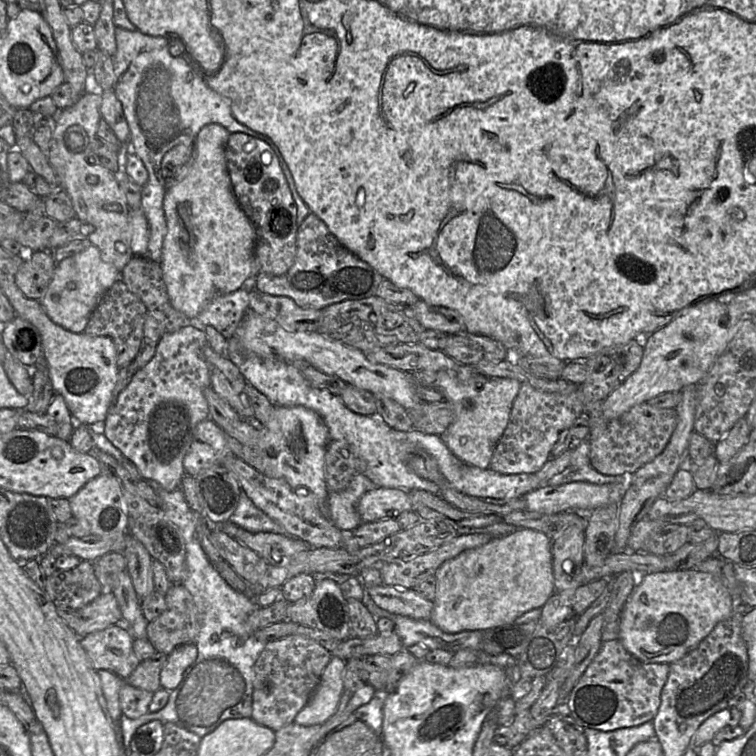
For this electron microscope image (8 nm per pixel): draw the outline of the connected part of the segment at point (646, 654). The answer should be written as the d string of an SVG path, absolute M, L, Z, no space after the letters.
M695 568L647 573L627 599L619 619L618 640L624 648L643 663L671 664L696 648L715 625L734 615L733 598L714 575Z

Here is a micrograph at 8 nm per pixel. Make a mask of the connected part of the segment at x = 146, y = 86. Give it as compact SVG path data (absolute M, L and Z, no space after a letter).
M117 26L115 36L116 53L112 56L116 75L114 92L122 104L130 130L130 150L142 160L148 172L148 180L142 187L141 209L149 225L147 256L150 259L160 263L167 234L163 201L168 180L161 174L163 156L180 143L194 143L199 131L207 124L219 124L230 133L241 132L267 142L279 159L290 190L295 191L291 171L275 142L237 121L226 99L204 82L186 55L171 55L168 38L149 36L138 30L128 31Z

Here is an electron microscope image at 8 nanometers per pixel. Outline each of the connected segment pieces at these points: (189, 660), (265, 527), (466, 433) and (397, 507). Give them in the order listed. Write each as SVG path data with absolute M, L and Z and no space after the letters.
M194 643L179 646L168 654L166 664L160 673L160 689L175 689L186 669L196 660L197 654L197 646Z
M244 492L235 512L230 517L230 522L251 533L286 534L284 528L259 509Z
M446 370L437 372L415 372L424 378L423 385L436 387L444 400L450 402L456 417L441 435L451 453L459 460L480 469L487 469L494 448L505 431L521 383L511 378L487 378L482 386L469 385Z
M377 487L361 497L357 511L362 523L371 523L412 510L406 490Z

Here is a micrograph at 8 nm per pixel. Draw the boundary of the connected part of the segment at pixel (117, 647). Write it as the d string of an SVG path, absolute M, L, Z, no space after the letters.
M123 624L80 637L80 643L96 670L108 670L126 680L140 661L133 650L134 639Z

